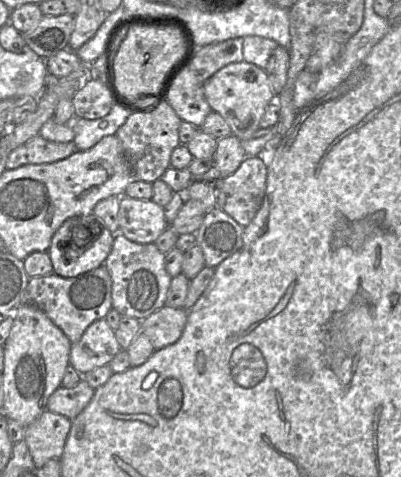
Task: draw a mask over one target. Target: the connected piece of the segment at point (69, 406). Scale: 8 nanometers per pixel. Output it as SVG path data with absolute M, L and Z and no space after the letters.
M82 377L75 387L56 389L47 401L47 409L73 421L92 400L95 390Z

